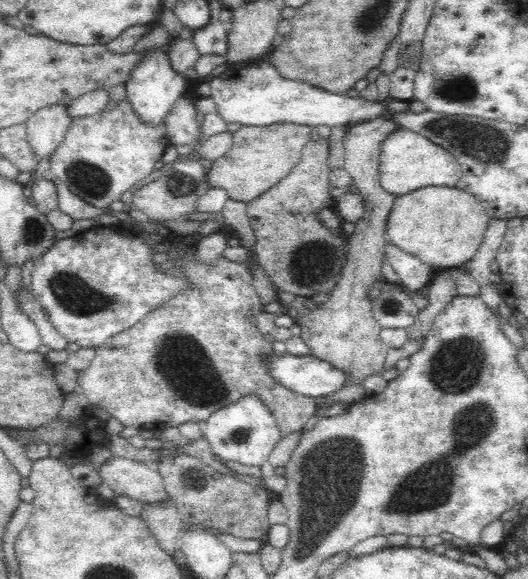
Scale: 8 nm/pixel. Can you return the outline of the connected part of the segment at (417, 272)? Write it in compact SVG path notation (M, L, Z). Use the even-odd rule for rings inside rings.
M388 243L384 249L384 255L388 263L401 279L401 285L408 291L417 292L423 285L430 283L433 272L430 265L423 263L420 259L405 253L402 249Z

